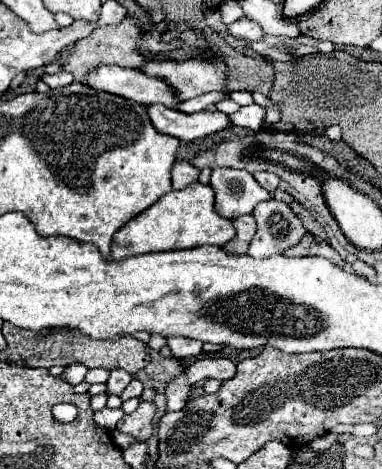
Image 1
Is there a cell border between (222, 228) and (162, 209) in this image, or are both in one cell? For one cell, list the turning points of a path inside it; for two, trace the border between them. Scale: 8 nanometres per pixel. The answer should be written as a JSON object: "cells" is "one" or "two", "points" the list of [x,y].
{"cells":"one","points":[[201,221],[186,217],[173,204]]}

